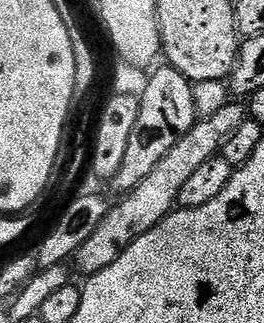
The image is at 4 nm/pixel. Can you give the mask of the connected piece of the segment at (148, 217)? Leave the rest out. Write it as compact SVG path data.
M225 104L219 111L208 117L199 117L195 125L181 139L177 139L173 151L153 167L153 172L145 175L137 187L133 187L129 192L122 194L118 198L119 205L112 204L108 213L101 223L93 230L93 235L81 244L77 252L79 259L79 269L83 275L100 273L109 267L109 263L117 263L117 259L131 246L141 235L153 231L153 227L161 224L168 215L178 206L181 187L185 187L191 176L205 163L215 160L220 156L227 142L241 127L241 123L248 120L248 110L242 104Z

